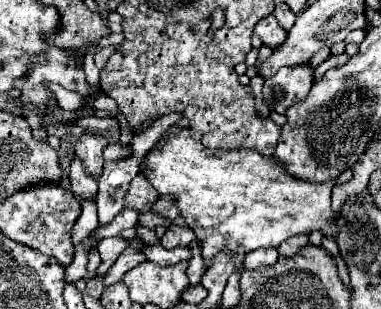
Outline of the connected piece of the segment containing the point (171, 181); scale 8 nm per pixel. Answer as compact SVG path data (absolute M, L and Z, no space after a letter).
M187 128L175 136L161 140L151 152L147 152L145 176L161 196L169 194L175 198L181 216L197 236L205 268L211 266L215 254L219 254L223 248L227 248L229 254L235 254L237 248L243 246L247 254L257 248L279 248L281 242L297 234L321 232L323 236L331 238L339 234L337 220L341 214L331 208L331 190L337 184L335 180L327 180L321 184L297 180L283 168L283 164L275 162L273 156L267 158L255 150L233 150L231 154L219 154L219 150L203 150L199 134Z

